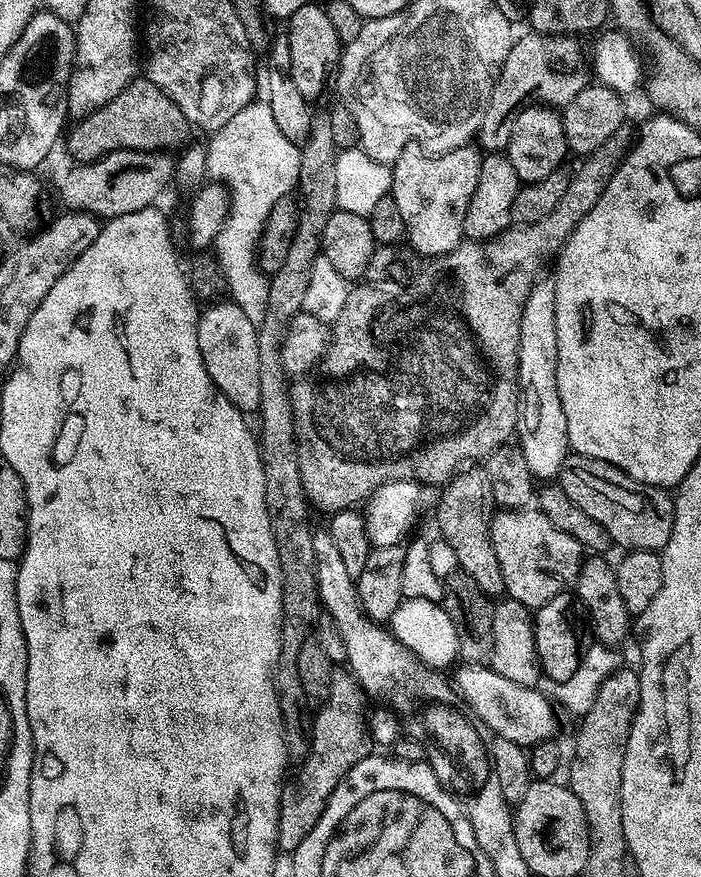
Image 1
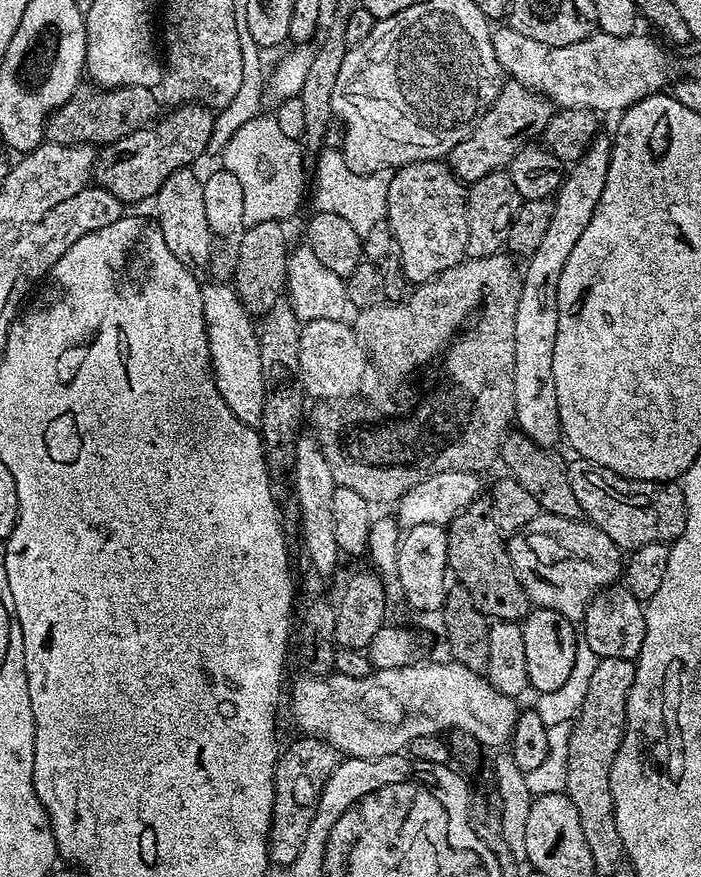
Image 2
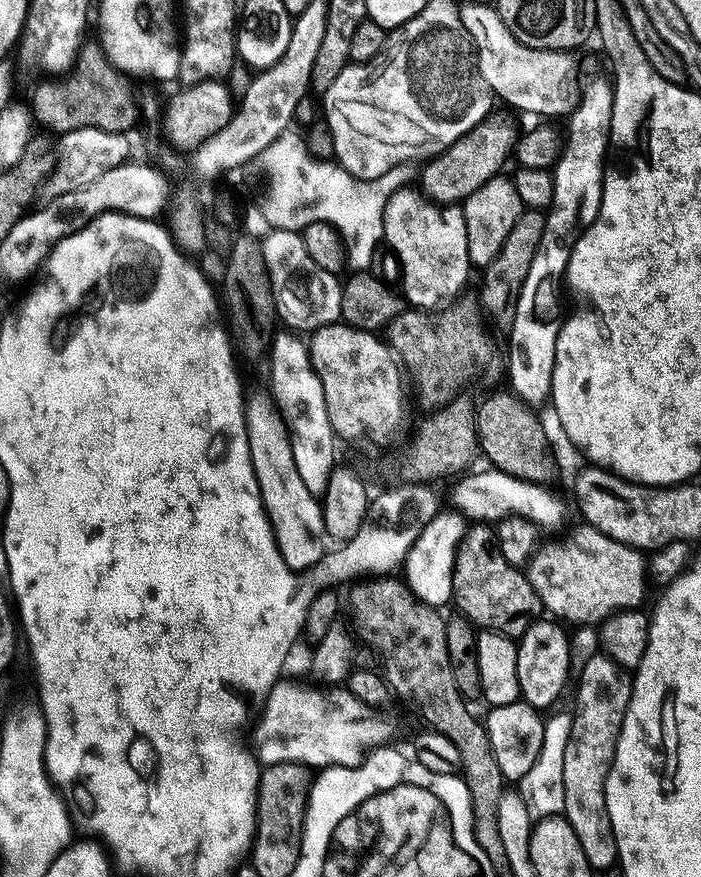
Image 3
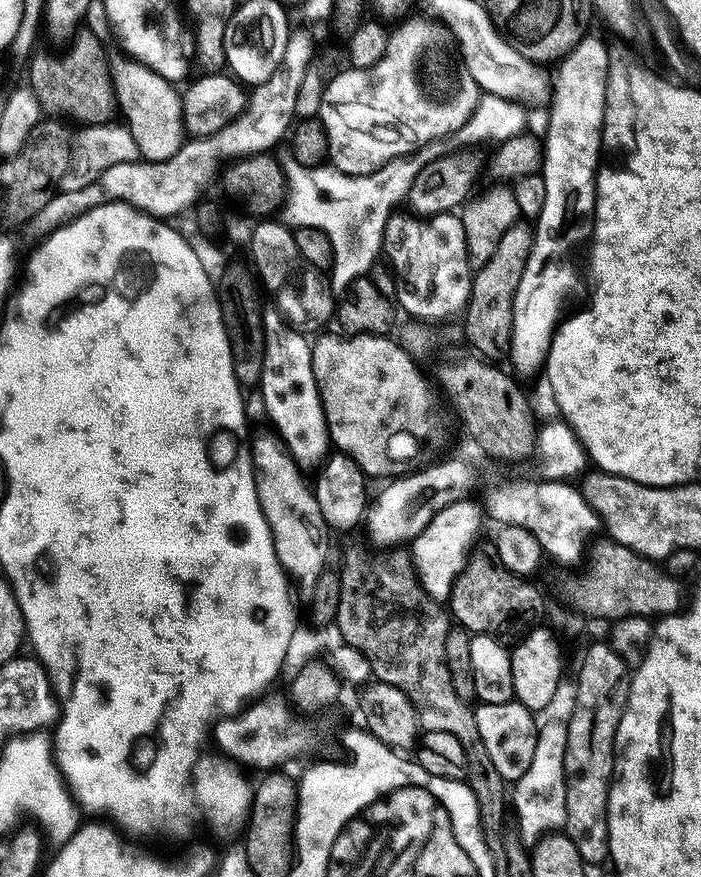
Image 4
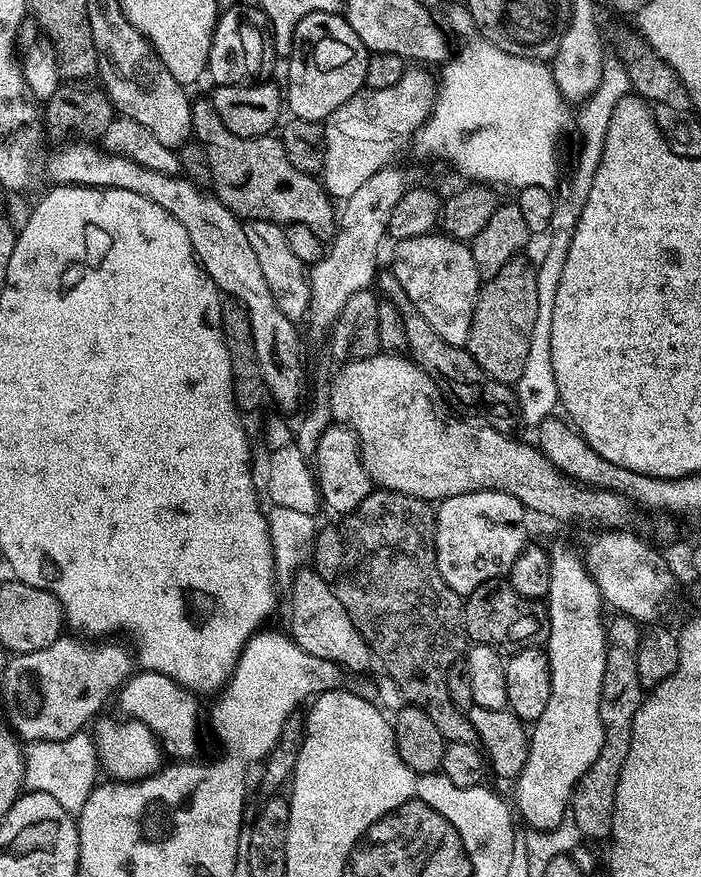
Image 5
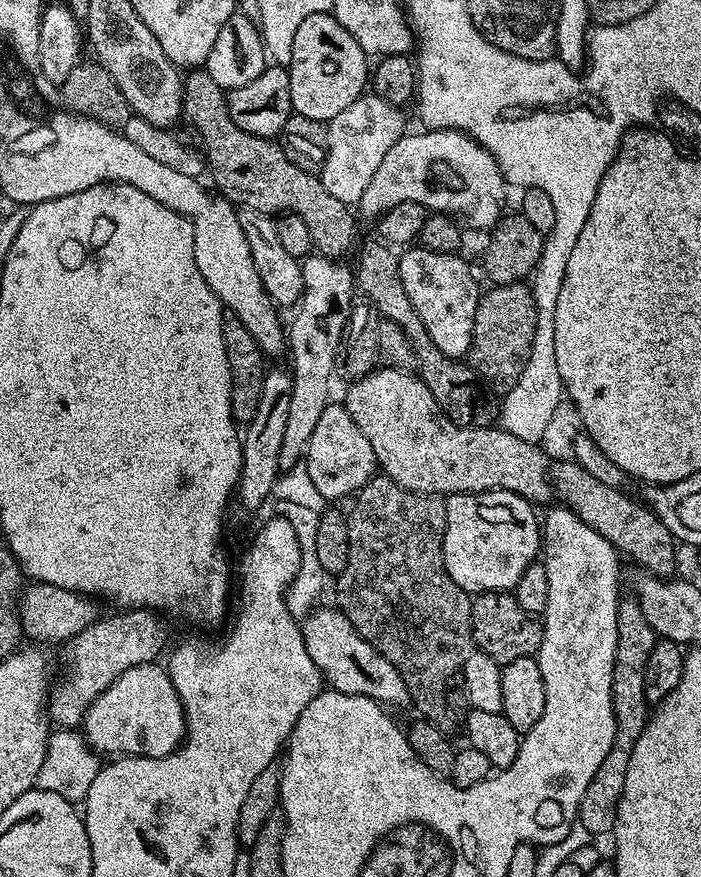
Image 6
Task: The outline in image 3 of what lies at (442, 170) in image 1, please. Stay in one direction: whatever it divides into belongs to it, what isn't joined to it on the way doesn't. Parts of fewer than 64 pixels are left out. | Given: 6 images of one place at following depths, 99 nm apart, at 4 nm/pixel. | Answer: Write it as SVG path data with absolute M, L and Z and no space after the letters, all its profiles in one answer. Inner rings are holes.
M415 187L400 188L386 202L384 211L383 243L391 248L400 263L399 287L404 288L402 296L408 300L413 309L435 310L459 297L468 280L470 265L468 262L468 247L466 246L466 218L463 207L445 206L431 200L423 191Z

